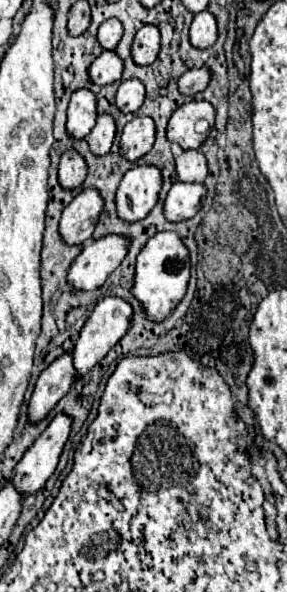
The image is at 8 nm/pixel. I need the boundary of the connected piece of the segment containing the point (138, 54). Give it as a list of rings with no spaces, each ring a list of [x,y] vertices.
[[[153,26],[141,28],[135,34],[135,40],[131,44],[133,62],[137,66],[149,66],[149,64],[153,64],[153,60],[157,58],[157,52],[159,52],[159,42],[161,42],[161,36],[159,36],[157,28],[153,28]]]

